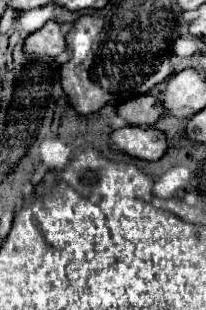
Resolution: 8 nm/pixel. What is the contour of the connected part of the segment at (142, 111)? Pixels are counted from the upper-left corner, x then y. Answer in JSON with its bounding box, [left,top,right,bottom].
[117,95,165,125]

